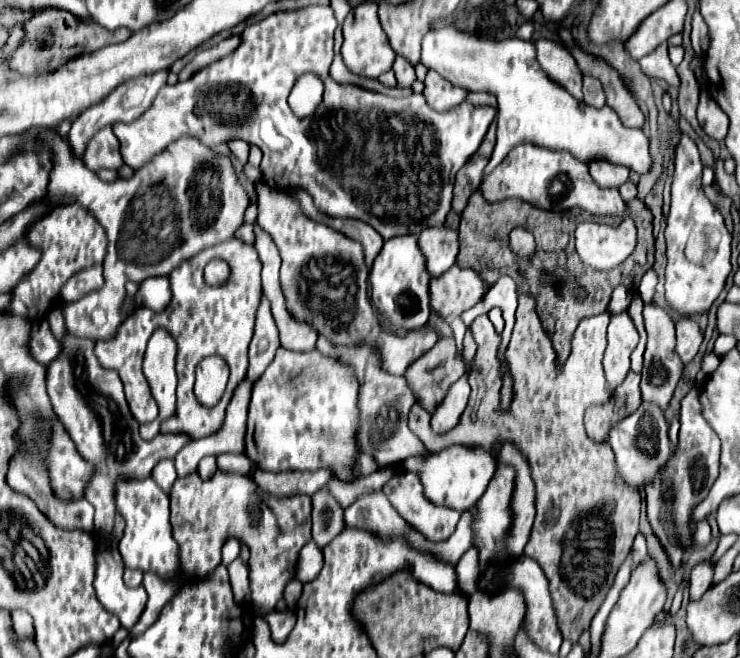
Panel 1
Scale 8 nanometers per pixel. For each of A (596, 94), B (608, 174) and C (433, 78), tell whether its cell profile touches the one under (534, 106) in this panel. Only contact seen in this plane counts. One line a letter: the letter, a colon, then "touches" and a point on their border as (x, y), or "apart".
A: touches (592, 104)
B: touches (610, 162)
C: touches (448, 80)

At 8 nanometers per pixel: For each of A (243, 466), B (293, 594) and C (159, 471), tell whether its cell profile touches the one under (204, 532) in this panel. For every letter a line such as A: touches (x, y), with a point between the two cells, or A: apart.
A: touches (234, 472)
B: touches (286, 587)
C: touches (172, 485)

